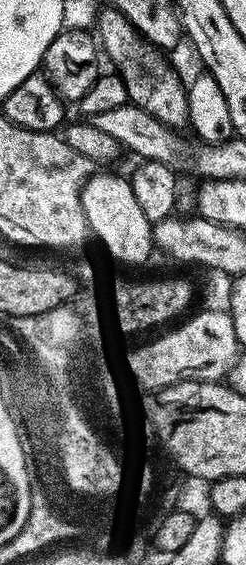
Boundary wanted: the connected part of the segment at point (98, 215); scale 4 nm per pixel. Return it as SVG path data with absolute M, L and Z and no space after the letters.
M101 173L91 175L82 186L82 208L87 228L106 246L112 258L122 263L142 263L150 254L155 254L153 226L136 201L129 178Z

